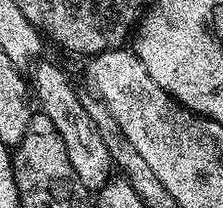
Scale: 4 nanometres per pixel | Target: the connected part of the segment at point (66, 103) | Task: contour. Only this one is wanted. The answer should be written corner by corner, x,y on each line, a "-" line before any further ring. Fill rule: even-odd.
38,62
32,68
34,79
31,79
31,91
35,96
36,106
40,114
51,117
51,125
59,129
59,137
63,137
63,145
67,145
67,157
71,157
71,169
75,169
79,181
83,181
83,185
90,189
100,189
109,182
109,170
113,171
115,167
108,155
107,146
103,143
95,122
91,121
86,109
83,109
81,95
73,88
64,69
45,62

